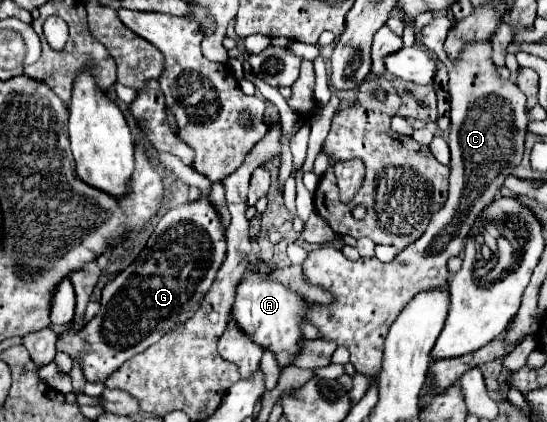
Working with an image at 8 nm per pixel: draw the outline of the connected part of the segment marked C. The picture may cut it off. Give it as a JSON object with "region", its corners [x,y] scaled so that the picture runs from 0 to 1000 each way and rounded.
{"region":[[[795,40],[770,83],[773,102],[792,116],[821,164],[824,310],[817,339],[824,353],[824,438],[817,481],[788,514],[781,547],[759,576],[729,595],[711,623],[697,623],[689,609],[656,609],[653,618],[642,618],[609,585],[572,590],[554,618],[554,661],[590,680],[612,704],[612,713],[598,723],[565,713],[558,723],[558,756],[583,780],[587,803],[634,822],[649,879],[671,893],[693,884],[700,803],[744,709],[777,680],[817,675],[817,614],[839,604],[846,566],[868,519],[909,472],[927,415],[960,367],[960,225],[941,197],[912,187],[898,145],[898,97],[861,102],[846,116],[835,145],[821,145],[810,121],[810,97],[824,64],[817,40]]]}

